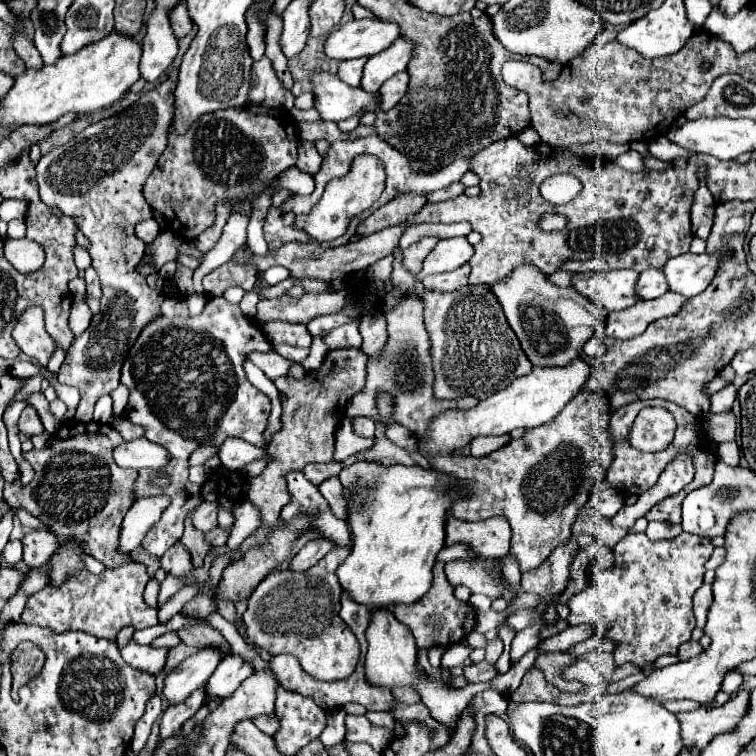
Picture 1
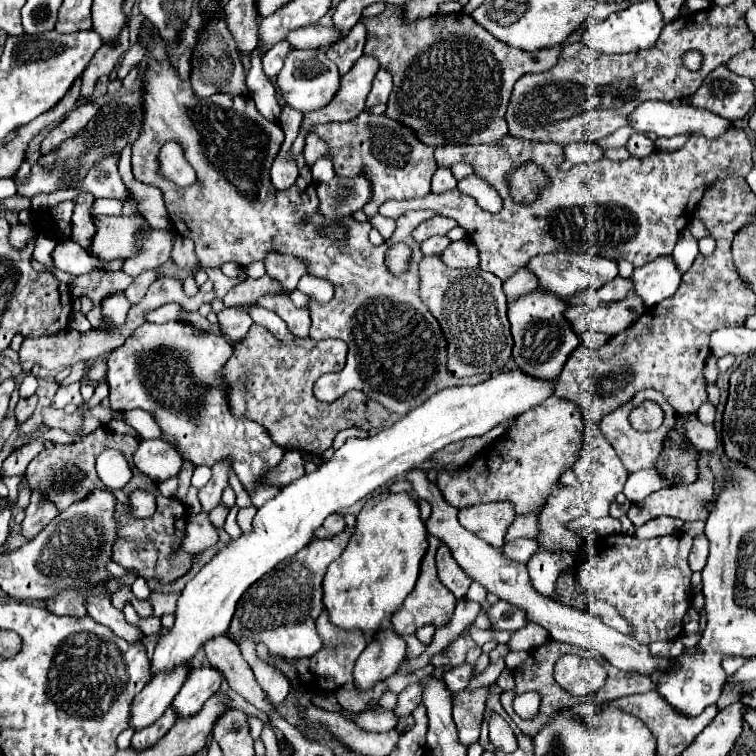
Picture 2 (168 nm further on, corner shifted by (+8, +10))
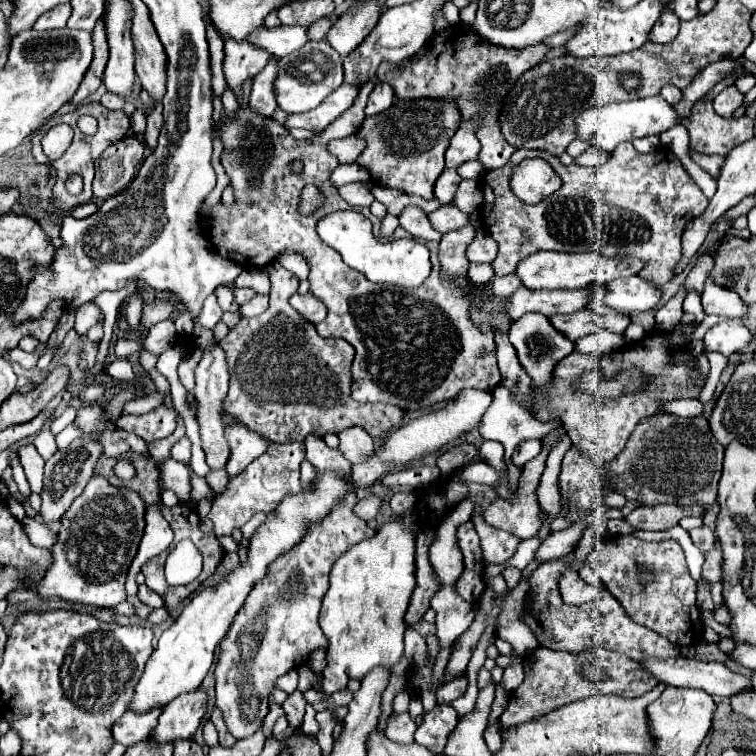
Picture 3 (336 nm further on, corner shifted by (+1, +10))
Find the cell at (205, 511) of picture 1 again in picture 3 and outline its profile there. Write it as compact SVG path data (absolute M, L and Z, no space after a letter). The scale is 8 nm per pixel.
M235 422L235 426L227 428L227 442L231 448L231 456L227 460L225 472L229 474L229 478L243 472L243 468L247 468L247 464L251 464L255 458L259 458L269 446L269 442L265 438L251 432L241 422Z

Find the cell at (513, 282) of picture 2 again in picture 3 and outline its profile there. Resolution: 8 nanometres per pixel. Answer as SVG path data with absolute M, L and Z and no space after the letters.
M509 274L509 276L503 276L503 278L499 278L499 276L493 278L493 290L497 290L499 296L509 296L519 286L521 286L521 278L517 274Z

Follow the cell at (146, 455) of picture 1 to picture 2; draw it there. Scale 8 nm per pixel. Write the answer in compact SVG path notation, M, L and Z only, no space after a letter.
M142 440L134 454L134 464L154 482L164 482L178 476L182 458L164 440Z

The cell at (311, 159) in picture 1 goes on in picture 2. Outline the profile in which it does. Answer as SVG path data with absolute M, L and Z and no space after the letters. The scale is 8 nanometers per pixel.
M312 134L308 136L306 140L306 146L304 146L304 156L308 160L308 164L314 164L316 160L320 158L330 158L330 150L328 150L328 142L322 140L320 136Z

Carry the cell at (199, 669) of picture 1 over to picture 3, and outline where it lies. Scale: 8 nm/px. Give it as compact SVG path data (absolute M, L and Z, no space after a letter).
M151 708L151 712L143 712L143 716L135 716L135 712L125 712L113 726L113 740L123 746L133 746L141 740L147 740L151 728L155 728L155 720L159 720L159 712L163 708Z

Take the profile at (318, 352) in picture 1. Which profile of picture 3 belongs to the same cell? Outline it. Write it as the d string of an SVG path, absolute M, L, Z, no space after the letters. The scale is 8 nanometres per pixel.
M283 254L279 256L279 263L287 270L293 272L299 280L305 280L309 275L309 265L300 254Z

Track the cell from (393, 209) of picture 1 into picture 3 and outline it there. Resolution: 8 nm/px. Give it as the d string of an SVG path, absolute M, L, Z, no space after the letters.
M413 100L395 102L387 112L379 116L367 116L363 128L355 136L367 142L359 160L361 168L371 174L371 182L395 188L407 194L417 194L421 198L435 198L435 180L441 176L445 162L443 154L449 146L451 136L459 128L459 112L449 102L439 100Z

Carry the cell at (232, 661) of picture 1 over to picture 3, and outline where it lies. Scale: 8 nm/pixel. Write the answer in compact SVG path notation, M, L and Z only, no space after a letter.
M203 688L195 692L185 692L177 696L163 714L159 716L159 724L151 732L157 742L175 742L179 738L189 738L201 724L201 718L207 714L209 694Z

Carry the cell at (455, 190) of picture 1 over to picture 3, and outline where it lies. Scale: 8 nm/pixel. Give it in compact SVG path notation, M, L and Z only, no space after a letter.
M445 168L443 174L439 176L439 180L435 182L435 198L441 204L453 202L453 196L457 192L459 182L461 182L461 176L457 174L457 170L455 168Z

